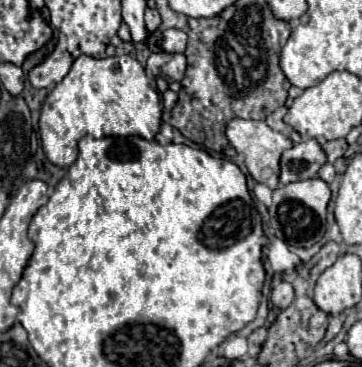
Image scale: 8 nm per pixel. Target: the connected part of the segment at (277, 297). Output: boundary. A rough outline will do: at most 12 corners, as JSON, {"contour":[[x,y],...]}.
{"contour":[[290,282],[274,286],[270,300],[282,310],[294,300]]}

